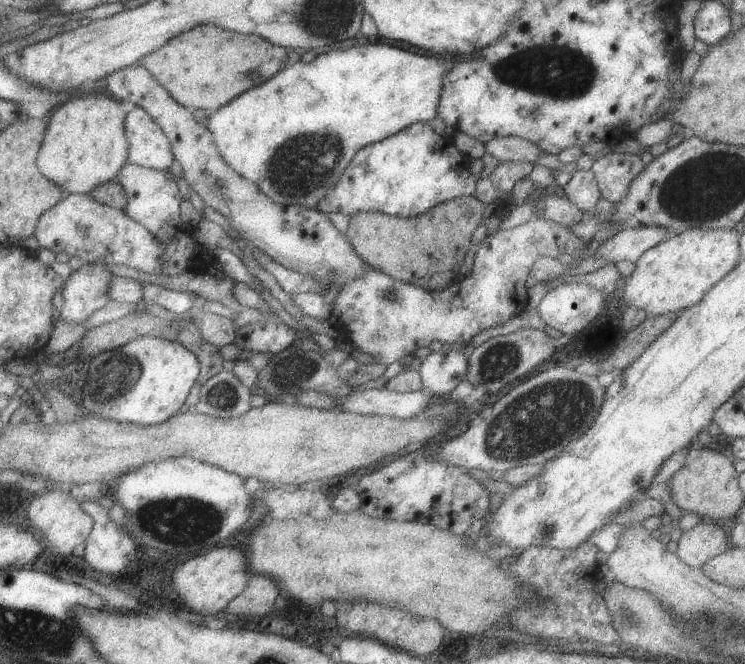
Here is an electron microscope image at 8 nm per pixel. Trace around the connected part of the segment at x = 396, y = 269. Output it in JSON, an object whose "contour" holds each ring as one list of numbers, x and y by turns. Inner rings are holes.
{"contour":[[465,196,438,205,426,214,404,218,386,213,361,212,351,217,346,237,357,255,373,269,393,279,415,283,420,278,449,272,463,264,473,232,483,222,486,205,474,196]]}

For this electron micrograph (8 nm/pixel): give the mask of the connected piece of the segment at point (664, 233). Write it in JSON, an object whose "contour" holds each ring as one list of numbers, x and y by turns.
{"contour":[[656,225,633,229,621,227,612,238,599,245,594,253,603,256,607,262,613,264,622,260,635,263,645,250,676,234,672,229]]}

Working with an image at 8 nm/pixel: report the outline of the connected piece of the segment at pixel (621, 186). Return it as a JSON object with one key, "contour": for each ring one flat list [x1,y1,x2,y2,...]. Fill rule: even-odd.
{"contour":[[609,152,594,160,590,172,601,197,615,205,626,198,630,184,643,170,639,155]]}

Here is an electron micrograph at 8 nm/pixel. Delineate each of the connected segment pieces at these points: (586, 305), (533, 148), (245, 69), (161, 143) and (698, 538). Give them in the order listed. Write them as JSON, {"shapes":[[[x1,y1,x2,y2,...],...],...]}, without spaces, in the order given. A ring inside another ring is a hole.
{"shapes":[[[562,284,542,298,538,306,541,320,563,335,573,335,587,328,603,308,603,294,587,284]],[[496,137,485,144,486,153,495,156,500,163,506,161,528,161,535,163,543,150,533,142,520,137]],[[200,25,169,40,162,48,139,60,142,65,182,106,215,112,251,88,263,86,277,72,286,70,290,50,271,44,256,35,237,33,216,25]],[[134,107,126,120,126,132,130,147,130,162,135,165,167,171,175,162,176,156,172,148,172,141,159,124,142,108]],[[701,520,694,528,682,532,675,554,686,566,701,569,729,546,726,524]]]}

